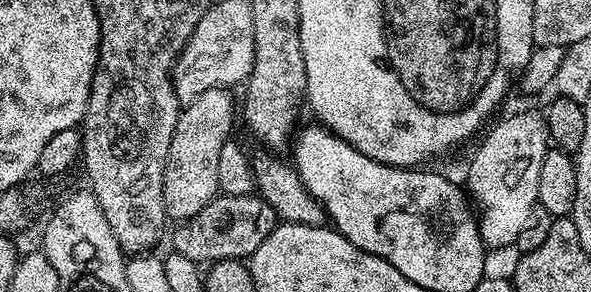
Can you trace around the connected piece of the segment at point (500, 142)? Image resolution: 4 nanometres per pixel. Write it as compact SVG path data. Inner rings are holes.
M540 113L513 114L503 119L474 152L469 162L467 190L479 211L481 238L490 251L516 243L531 208L537 205L539 167L549 149L548 128Z

